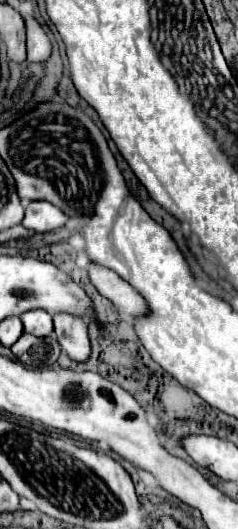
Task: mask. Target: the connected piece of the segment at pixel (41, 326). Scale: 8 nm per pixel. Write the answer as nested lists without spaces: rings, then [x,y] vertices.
[[[31,309],[27,313],[23,313],[21,317],[23,327],[27,333],[35,333],[37,337],[47,337],[53,331],[53,321],[51,315],[43,309]]]

